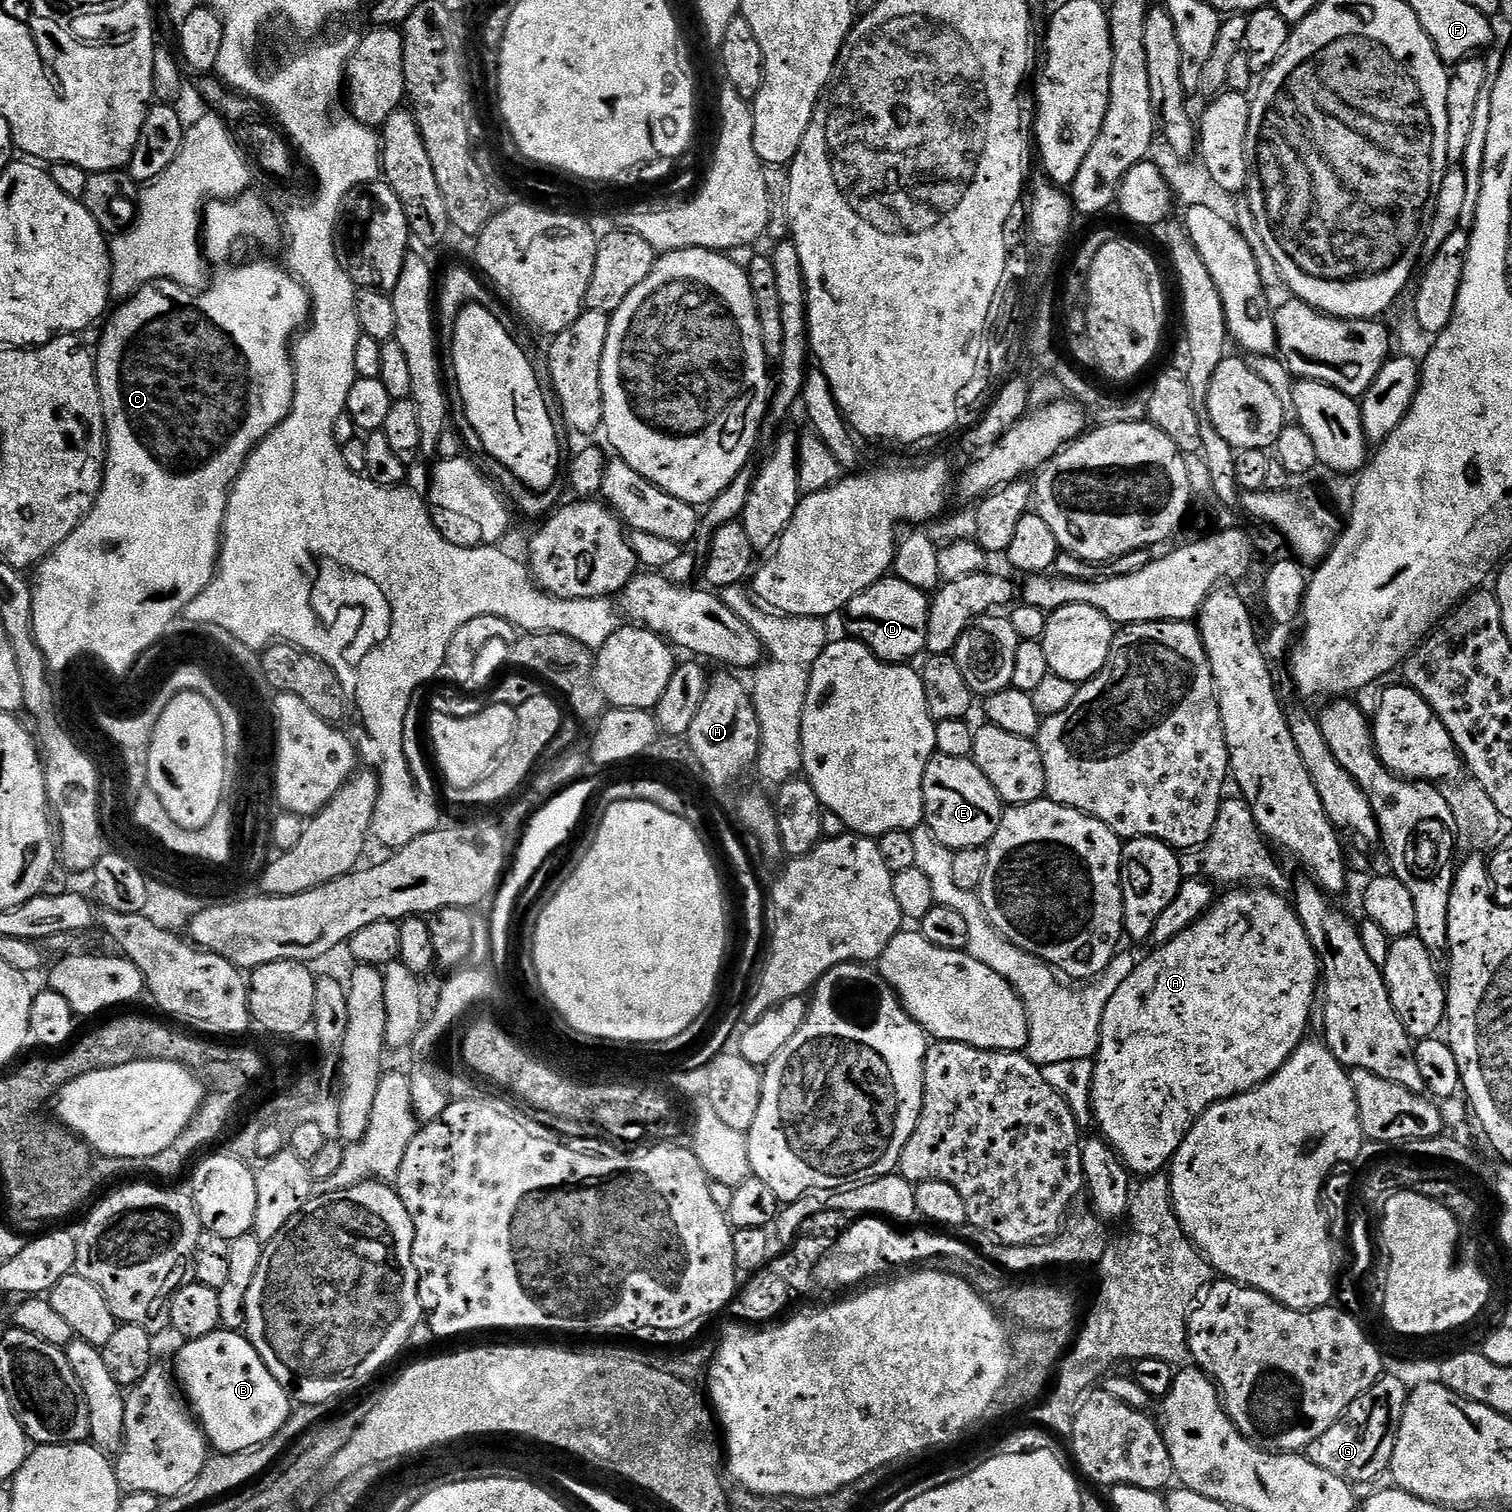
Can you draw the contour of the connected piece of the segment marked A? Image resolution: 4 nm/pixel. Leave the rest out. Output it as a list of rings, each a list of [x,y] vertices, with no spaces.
[[[1240,886],[1235,890],[1237,892],[1228,892],[1221,900],[1219,897],[1204,915],[1199,916],[1186,930],[1170,938],[1170,942],[1153,947],[1153,952],[1137,963],[1134,974],[1130,974],[1130,978],[1126,978],[1126,982],[1118,986],[1114,998],[1106,1002],[1106,1014],[1102,1014],[1100,1048],[1094,1057],[1092,1114],[1095,1123],[1100,1123],[1099,1135],[1116,1151],[1120,1163],[1129,1173],[1136,1175],[1137,1172],[1137,1177],[1163,1173],[1184,1140],[1184,1135],[1194,1127],[1196,1120],[1207,1108],[1220,1100],[1228,1100],[1232,1096],[1239,1096],[1241,1092],[1249,1092],[1251,1088],[1265,1084],[1291,1058],[1297,1046],[1305,1043],[1309,1035],[1308,1019],[1312,1016],[1312,1003],[1315,1000],[1317,1003],[1318,1000],[1322,969],[1295,907],[1285,897],[1265,886]]]

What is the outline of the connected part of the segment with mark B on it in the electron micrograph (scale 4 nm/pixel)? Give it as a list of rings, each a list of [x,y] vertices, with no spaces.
[[[217,1330],[181,1345],[174,1363],[174,1379],[196,1423],[217,1453],[248,1452],[252,1448],[259,1448],[274,1438],[282,1426],[286,1426],[286,1418],[290,1418],[294,1401],[280,1385],[278,1378],[270,1374],[266,1362],[262,1362],[262,1354],[254,1350],[243,1331]]]

